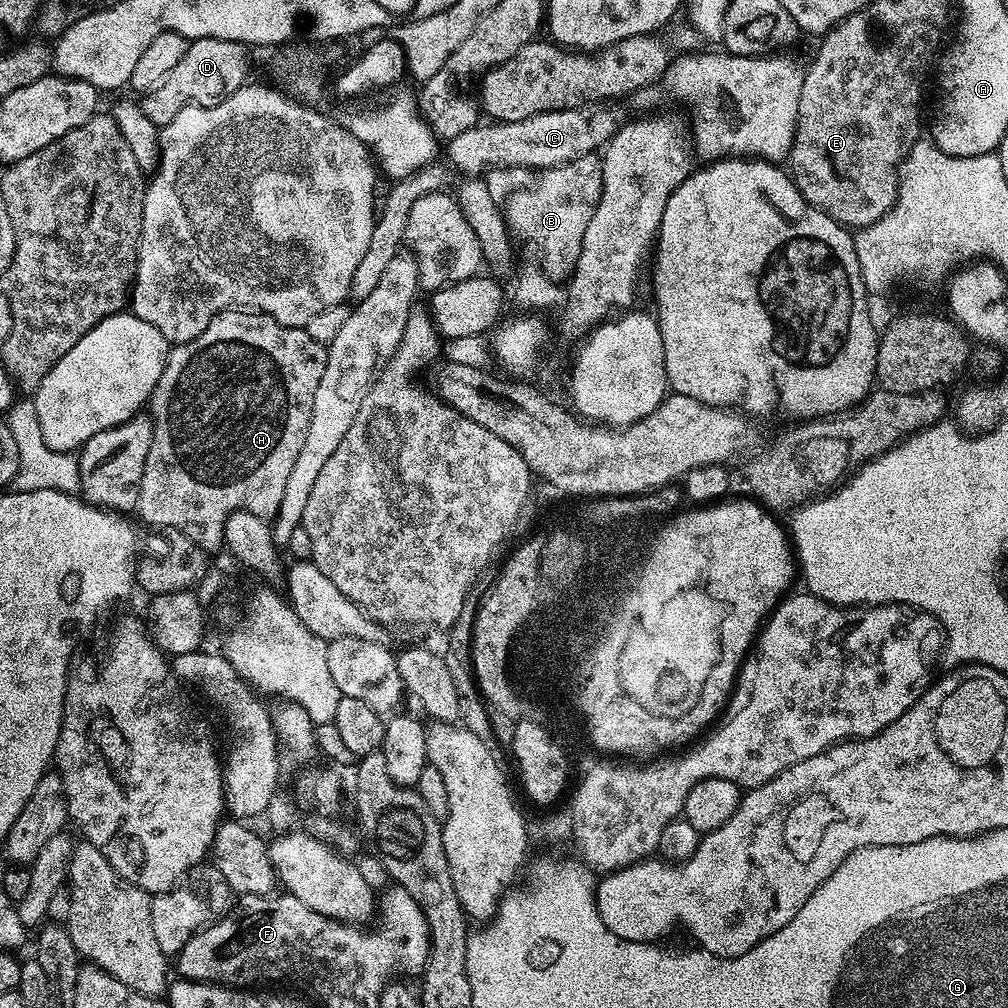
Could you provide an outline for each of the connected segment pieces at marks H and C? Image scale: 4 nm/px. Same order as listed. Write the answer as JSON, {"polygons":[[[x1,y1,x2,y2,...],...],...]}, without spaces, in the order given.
{"polygons":[[[231,310,217,314,202,334,185,344,178,344,168,349,168,361,162,370,162,378,158,378,158,386,154,390,150,401,150,415,154,438,150,442,150,454,146,456,146,470,142,470,142,486,138,490,138,502,135,511,148,524,156,528,167,530,173,528,186,538,194,541,198,547,212,554,223,545,224,523,232,512,249,512,265,518,272,518,278,511,282,494,285,493,286,478,294,467,294,462,301,453,306,442,307,431,310,428,311,410,313,409,314,394,317,393,318,382,326,367,327,347,314,342,310,334,303,328,282,326,272,316,265,316,262,312]],[[592,102,586,111,564,108,561,112,534,114,518,122,481,122,447,141,448,160,468,178,483,177,492,168,559,168,603,149,622,123,616,106,612,102]]]}

